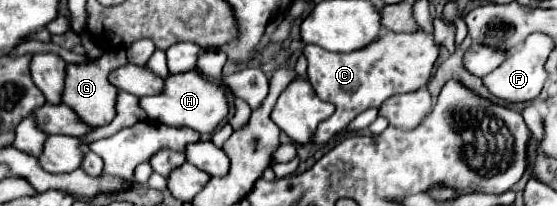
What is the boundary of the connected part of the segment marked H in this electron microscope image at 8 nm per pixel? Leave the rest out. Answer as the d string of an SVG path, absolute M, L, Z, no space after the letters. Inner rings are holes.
M185 71L177 75L169 75L165 79L165 91L161 95L139 99L141 109L145 111L147 119L165 123L165 125L185 125L199 133L211 133L227 115L227 97L221 85L201 79L195 71Z

